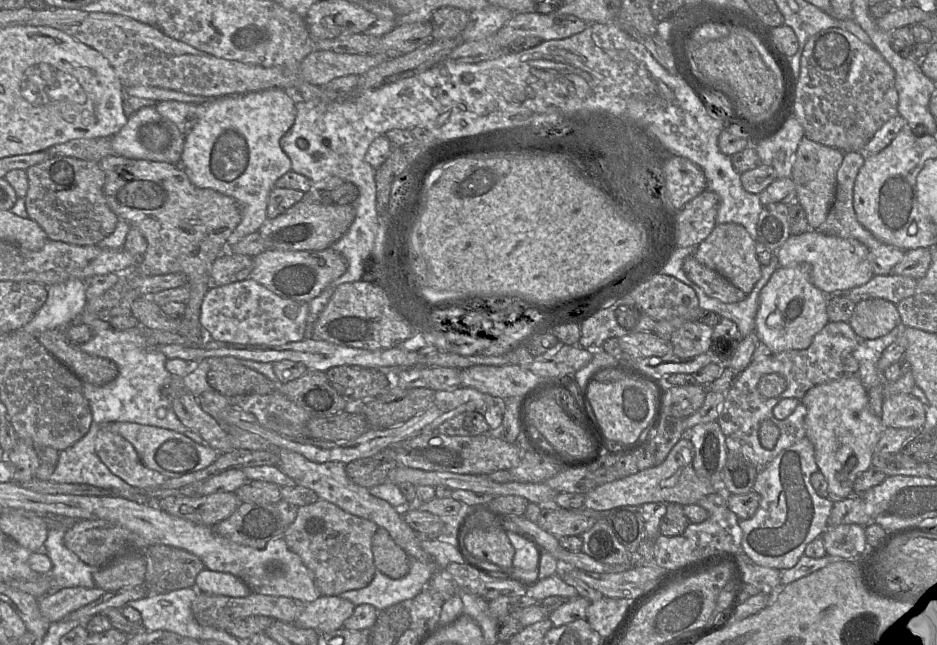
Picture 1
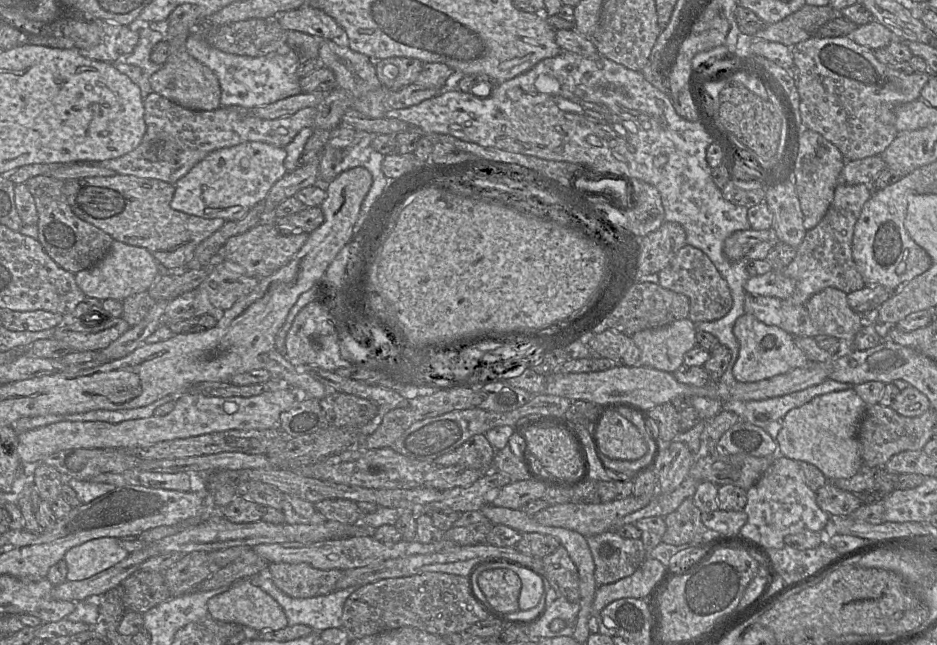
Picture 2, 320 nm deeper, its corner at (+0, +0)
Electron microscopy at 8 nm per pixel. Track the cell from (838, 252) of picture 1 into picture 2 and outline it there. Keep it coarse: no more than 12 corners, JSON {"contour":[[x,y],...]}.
{"contour":[[782,271],[750,276],[747,294],[788,299],[795,283]]}

